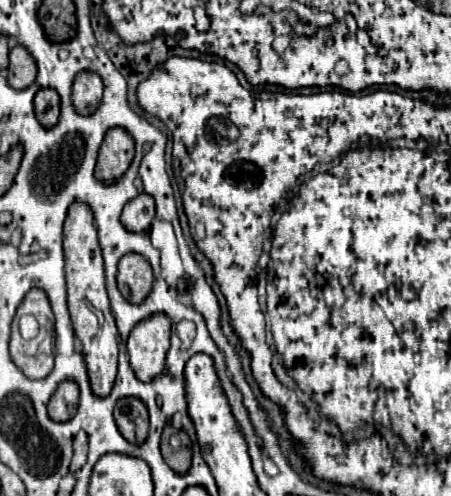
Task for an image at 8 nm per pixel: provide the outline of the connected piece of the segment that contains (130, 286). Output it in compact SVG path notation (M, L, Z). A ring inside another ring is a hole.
M128 253L118 263L118 289L130 303L142 303L152 291L152 267L142 255Z

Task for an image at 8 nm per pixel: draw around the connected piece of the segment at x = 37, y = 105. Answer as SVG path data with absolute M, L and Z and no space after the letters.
M40 89L34 97L34 111L36 119L42 127L50 129L58 123L60 117L60 97L54 89Z

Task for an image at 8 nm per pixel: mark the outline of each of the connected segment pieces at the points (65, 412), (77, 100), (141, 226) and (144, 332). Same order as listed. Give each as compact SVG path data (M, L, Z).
M72 381L60 383L48 403L50 419L58 421L58 423L72 419L78 409L78 395L80 395L80 391L78 391L76 383L72 383Z
M78 73L72 87L74 109L80 115L92 115L102 99L102 79L96 73Z
M142 193L140 197L134 197L132 201L126 203L126 207L122 209L122 215L120 215L120 223L132 233L144 233L144 231L148 231L152 219L154 219L154 213L156 213L156 205L154 205L152 197Z
M152 315L138 323L128 337L128 357L134 375L144 383L158 377L164 369L168 347L170 347L170 319L166 315Z

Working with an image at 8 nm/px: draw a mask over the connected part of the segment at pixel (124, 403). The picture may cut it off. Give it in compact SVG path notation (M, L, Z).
M126 397L116 403L114 419L122 437L134 445L142 445L148 437L148 409L140 399Z

